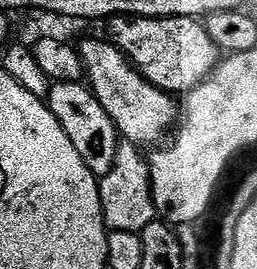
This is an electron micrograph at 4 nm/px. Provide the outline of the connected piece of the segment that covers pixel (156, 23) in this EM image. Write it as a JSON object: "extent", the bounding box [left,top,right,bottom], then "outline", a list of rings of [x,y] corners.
{"extent":[109,16,221,96],"outline":[[[115,16],[109,25],[111,45],[130,60],[146,82],[172,96],[186,95],[194,86],[200,86],[221,61],[221,51],[209,40],[206,27],[194,18]]]}

